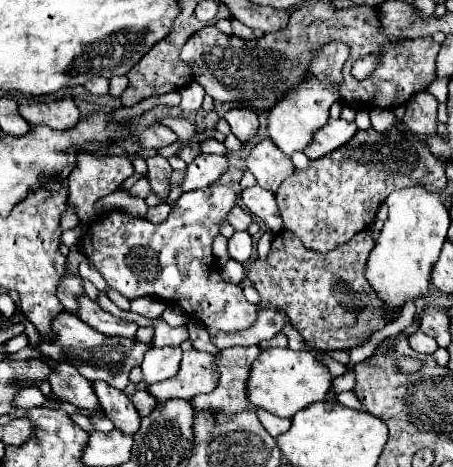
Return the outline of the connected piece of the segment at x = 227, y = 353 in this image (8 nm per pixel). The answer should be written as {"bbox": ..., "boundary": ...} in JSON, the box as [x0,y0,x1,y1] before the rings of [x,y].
{"bbox":[192,347,260,415],"boundary":[[[230,347],[216,357],[220,369],[218,387],[210,395],[194,397],[192,405],[196,413],[204,409],[216,409],[226,415],[240,413],[244,409],[254,409],[246,399],[246,379],[252,361],[258,357],[260,347]]]}

